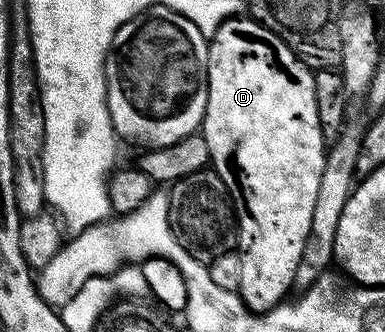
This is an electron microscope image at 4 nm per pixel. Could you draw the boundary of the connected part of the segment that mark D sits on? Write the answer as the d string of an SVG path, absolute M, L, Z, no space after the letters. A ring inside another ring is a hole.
M236 16L220 24L218 30L209 40L208 50L208 104L202 120L201 133L207 142L210 161L214 172L224 182L237 213L237 248L241 257L239 284L236 291L241 300L249 307L250 312L264 314L276 308L286 299L289 288L294 287L295 270L299 266L299 258L303 258L303 246L307 242L307 234L311 234L312 215L315 212L315 201L318 198L319 182L322 181L323 166L327 142L321 130L315 92L314 71L308 63L293 51L281 36L275 35L272 27L260 24L250 16Z

